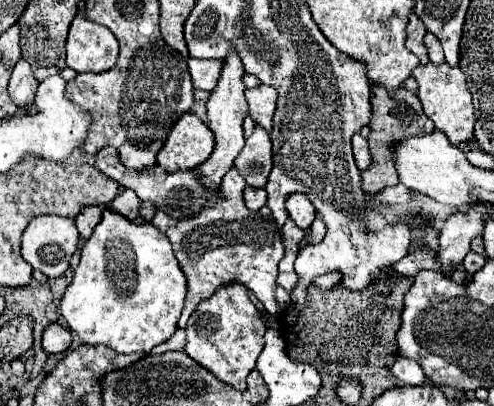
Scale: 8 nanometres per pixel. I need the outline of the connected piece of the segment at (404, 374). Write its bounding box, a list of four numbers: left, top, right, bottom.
[392,356,426,386]

